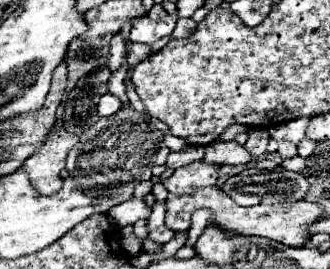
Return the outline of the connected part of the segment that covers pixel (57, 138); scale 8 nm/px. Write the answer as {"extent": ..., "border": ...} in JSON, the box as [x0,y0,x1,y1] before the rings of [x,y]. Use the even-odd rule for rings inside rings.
{"extent":[23,131,79,195],"border":[[[49,131],[45,143],[23,165],[37,191],[53,195],[61,189],[63,179],[59,173],[65,169],[65,157],[77,141],[79,137],[67,135],[67,131]]]}

